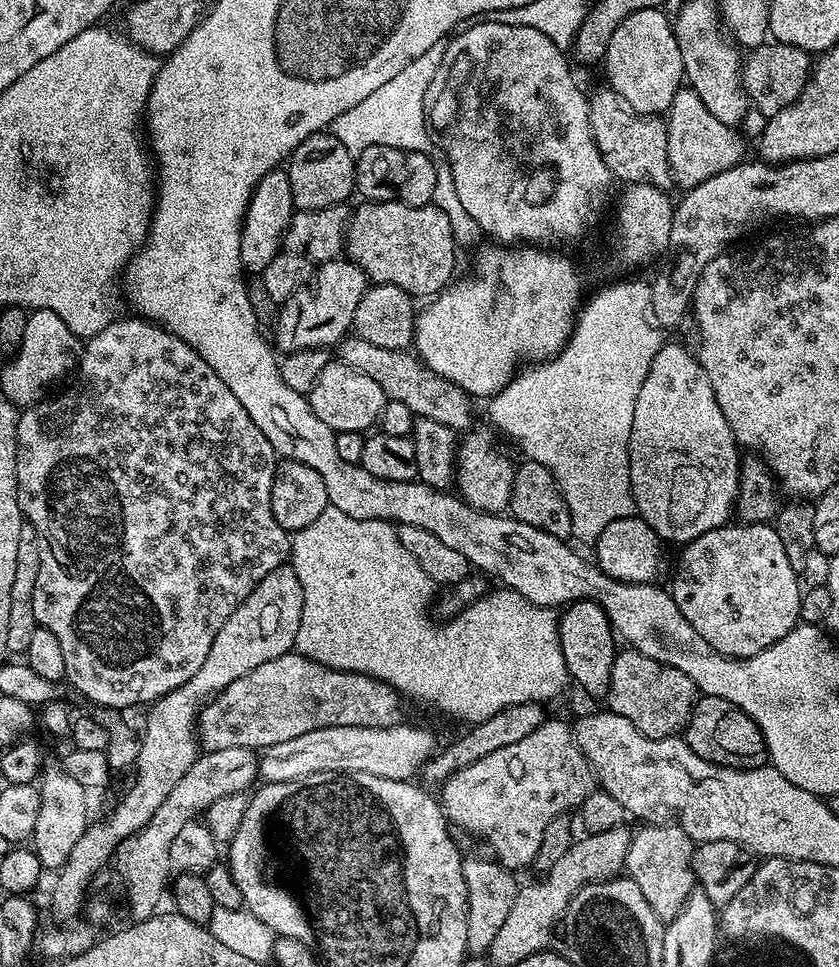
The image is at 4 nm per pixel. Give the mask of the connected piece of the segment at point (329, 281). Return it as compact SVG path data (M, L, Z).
M337 258L319 265L310 284L312 292L304 290L283 301L274 325L275 347L287 354L307 348L328 350L331 344L332 347L339 345L349 335L354 322L354 310L358 310L358 302L362 302L362 294L369 286L370 281L364 271L347 258Z

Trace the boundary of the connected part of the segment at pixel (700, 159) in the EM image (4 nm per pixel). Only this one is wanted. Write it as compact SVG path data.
M682 86L671 100L666 113L667 165L672 184L688 191L722 170L730 169L743 161L743 135L731 125L726 125L710 114L695 91Z

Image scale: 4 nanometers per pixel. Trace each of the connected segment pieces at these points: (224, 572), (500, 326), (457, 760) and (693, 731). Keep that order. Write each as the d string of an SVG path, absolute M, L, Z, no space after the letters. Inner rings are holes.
M117 318L106 326L106 330L87 337L78 361L78 371L75 373L75 376L77 375L76 385L65 396L56 396L53 400L45 398L39 404L33 404L31 408L23 409L16 421L18 506L20 507L21 516L24 517L27 523L34 526L34 530L38 534L38 546L40 547L40 569L34 586L34 618L39 627L50 630L50 634L54 634L54 638L58 638L58 642L62 645L67 683L72 688L73 686L76 687L86 699L93 700L93 705L119 710L127 710L126 708L132 708L135 704L151 705L152 701L158 700L170 690L182 686L182 682L194 678L194 674L198 674L198 669L201 668L202 662L206 662L206 654L210 654L210 645L214 642L214 637L218 634L218 630L222 630L222 622L226 622L226 618L230 618L230 614L234 614L237 606L252 593L254 586L258 586L258 582L262 582L262 578L266 578L266 574L270 574L270 570L281 567L290 556L290 534L285 528L278 526L278 518L274 518L272 507L270 506L270 490L274 482L278 457L270 446L270 442L266 442L266 434L262 434L262 430L258 430L258 426L254 426L254 421L251 420L250 414L246 414L245 408L242 407L242 402L238 402L238 398L234 398L234 394L228 389L226 382L222 382L222 378L218 378L218 374L214 374L214 370L210 370L210 366L206 366L206 362L200 355L190 346L186 346L186 342L182 342L182 338L170 334L159 324L154 324L150 320L143 318L131 319L123 320L123 318Z
M488 242L485 248L478 249L476 257L472 260L472 273L469 276L462 277L461 280L460 277L453 279L448 287L437 292L435 296L425 303L428 304L425 308L421 307L417 311L416 329L412 334L415 355L419 356L421 362L434 374L440 375L446 382L453 383L454 386L460 388L472 398L476 398L476 396L491 398L497 392L501 392L525 362L551 360L553 356L556 356L564 349L565 342L572 335L574 321L570 318L570 312L576 312L572 308L570 310L554 310L554 257L556 255L555 251L545 250L540 246L505 246L495 242Z
M515 704L506 706L506 710L498 710L498 714L490 714L480 724L473 724L457 738L453 744L448 744L439 749L435 756L431 756L424 763L422 769L423 783L425 785L433 784L439 786L444 783L448 777L454 775L459 768L470 766L470 762L476 762L478 758L484 758L486 754L494 754L494 750L502 750L502 746L511 746L512 743L526 738L529 734L534 734L538 726L542 726L546 719L545 709L538 704Z
M701 695L692 706L682 738L698 758L723 768L762 768L770 760L762 730L734 702L726 702L726 698Z

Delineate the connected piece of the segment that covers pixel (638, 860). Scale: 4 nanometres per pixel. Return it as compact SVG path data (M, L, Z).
M645 823L632 833L632 841L626 854L627 879L632 880L642 890L642 898L650 902L650 910L661 922L673 920L682 908L694 887L691 866L694 842L680 829L680 825Z

